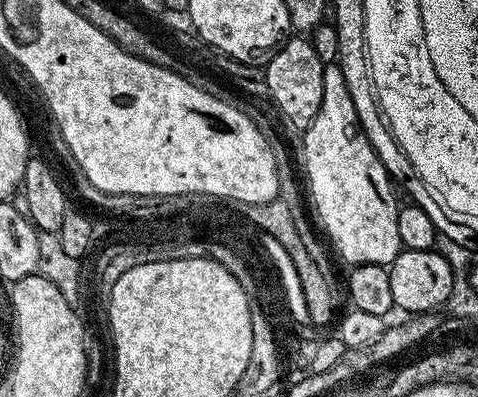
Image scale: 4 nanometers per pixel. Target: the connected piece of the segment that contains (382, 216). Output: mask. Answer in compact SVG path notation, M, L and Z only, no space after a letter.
M337 63L326 65L320 111L305 133L301 134L300 141L302 161L306 164L304 181L310 184L308 197L313 212L316 217L318 212L326 228L328 241L330 236L329 244L334 244L339 255L351 261L351 266L388 267L404 248L398 226L400 201L394 198L390 174L358 124L356 103L352 101L352 95L348 95L348 83L344 81L342 68Z

